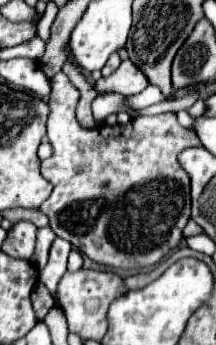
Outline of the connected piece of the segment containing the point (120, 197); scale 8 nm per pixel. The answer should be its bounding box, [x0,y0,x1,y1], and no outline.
[40,73,200,269]

